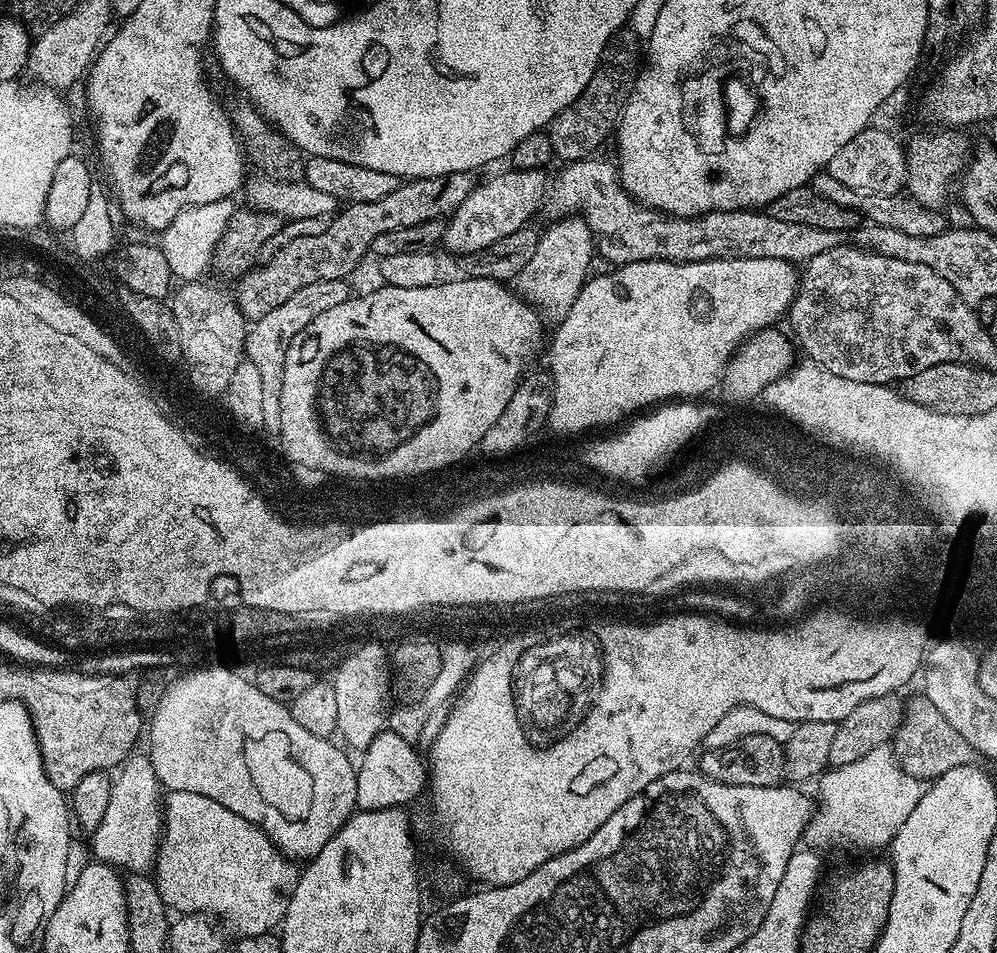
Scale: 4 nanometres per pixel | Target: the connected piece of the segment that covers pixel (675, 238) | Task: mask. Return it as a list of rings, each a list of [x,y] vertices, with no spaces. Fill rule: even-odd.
[[[589,158],[574,160],[563,165],[556,180],[550,184],[550,204],[556,214],[576,214],[588,223],[594,237],[594,248],[609,260],[609,265],[619,266],[646,262],[647,260],[669,260],[670,262],[702,262],[722,258],[778,258],[789,264],[803,265],[810,258],[822,254],[822,250],[837,248],[842,243],[841,233],[822,230],[818,226],[806,226],[798,222],[781,222],[764,210],[741,210],[739,212],[707,212],[701,216],[670,216],[657,208],[640,204],[620,184],[617,165],[611,159]]]

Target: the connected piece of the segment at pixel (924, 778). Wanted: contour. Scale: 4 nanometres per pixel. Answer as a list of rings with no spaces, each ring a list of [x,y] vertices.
[[[917,694],[907,701],[904,709],[904,720],[900,724],[890,747],[896,754],[896,760],[906,774],[910,774],[921,782],[931,782],[937,776],[946,774],[946,770],[954,770],[963,764],[971,764],[974,760],[972,747],[942,718],[938,706],[928,701],[927,696]]]

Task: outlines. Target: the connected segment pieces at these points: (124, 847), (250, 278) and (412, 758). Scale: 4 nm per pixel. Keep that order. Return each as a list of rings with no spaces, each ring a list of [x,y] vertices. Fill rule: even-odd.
[[[133,754],[121,765],[112,782],[109,805],[95,831],[91,833],[93,856],[99,863],[142,874],[155,863],[163,836],[163,813],[160,809],[162,785],[154,772],[151,759]]]
[[[455,172],[449,176],[435,176],[425,180],[405,179],[386,198],[378,198],[378,202],[362,202],[361,204],[349,204],[341,207],[328,221],[328,229],[320,234],[307,235],[296,238],[282,246],[274,258],[265,264],[252,268],[245,276],[239,277],[237,288],[234,288],[236,305],[240,313],[244,315],[245,321],[255,322],[261,320],[270,310],[277,309],[286,298],[292,297],[302,286],[313,285],[314,282],[330,282],[332,279],[347,281],[349,275],[360,264],[360,259],[371,253],[374,238],[378,234],[386,234],[386,230],[398,230],[398,226],[418,226],[418,222],[430,222],[431,220],[444,220],[452,217],[458,206],[470,197],[471,192],[476,189],[477,181],[472,172]]]
[[[394,731],[379,732],[370,742],[368,748],[363,749],[364,756],[358,760],[356,768],[356,803],[355,807],[362,812],[378,810],[379,808],[399,808],[408,806],[411,800],[425,795],[430,784],[430,772],[426,767],[426,760],[416,753],[417,745],[411,740],[402,738]]]

